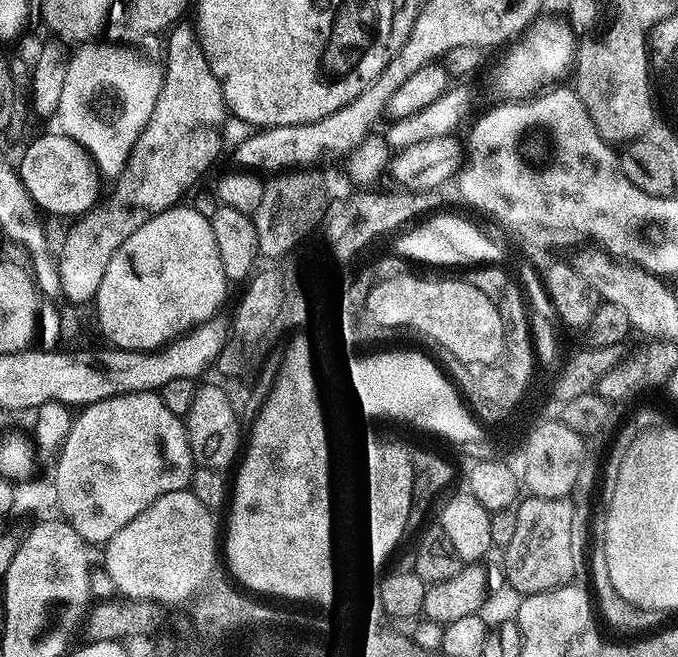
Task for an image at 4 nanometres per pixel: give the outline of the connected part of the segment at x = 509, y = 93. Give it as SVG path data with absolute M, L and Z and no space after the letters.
M547 14L541 15L524 29L519 39L507 45L508 53L492 68L492 84L504 95L501 97L519 97L523 88L528 91L525 93L536 94L553 82L563 81L560 79L567 72L569 75L577 58L578 36L576 32L572 33L573 25L567 19L564 20L555 20Z

